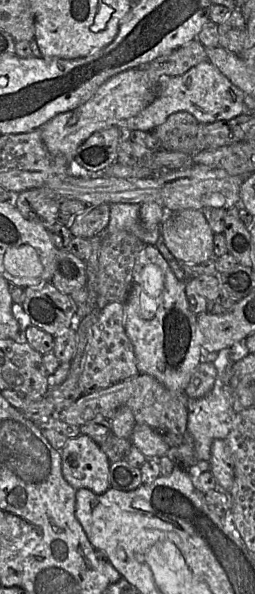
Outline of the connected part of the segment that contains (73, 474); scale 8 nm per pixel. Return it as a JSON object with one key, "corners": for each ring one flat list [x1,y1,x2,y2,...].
{"corners":[[80,434,69,440,60,452,63,477,76,491,85,488,95,494,103,494,111,488,111,463,92,438]]}

